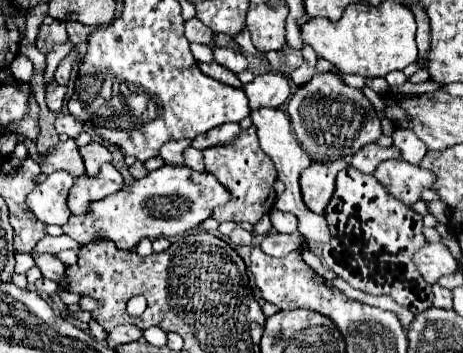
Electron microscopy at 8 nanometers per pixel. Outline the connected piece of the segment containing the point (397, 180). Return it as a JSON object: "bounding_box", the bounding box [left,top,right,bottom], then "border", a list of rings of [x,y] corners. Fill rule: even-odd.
{"bounding_box":[374,159,436,207],"border":[[[404,159],[382,161],[376,167],[374,177],[392,197],[396,197],[398,201],[402,201],[408,207],[412,207],[416,201],[420,201],[422,191],[430,189],[436,179],[436,175],[432,171],[412,165]]]}

